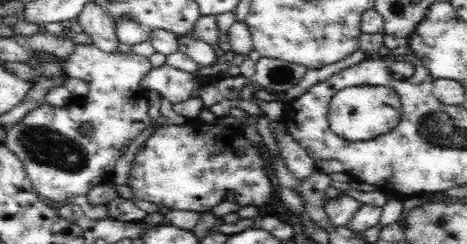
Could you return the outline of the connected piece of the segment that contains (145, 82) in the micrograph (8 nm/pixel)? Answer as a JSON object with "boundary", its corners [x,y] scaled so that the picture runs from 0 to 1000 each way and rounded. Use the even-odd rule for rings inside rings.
{"boundary":[[[355,262],[343,279],[323,279],[300,336],[304,373],[338,373],[368,430],[407,406],[422,357],[426,357],[424,328],[411,303],[377,287]]]}

